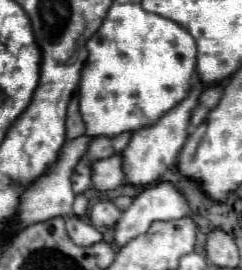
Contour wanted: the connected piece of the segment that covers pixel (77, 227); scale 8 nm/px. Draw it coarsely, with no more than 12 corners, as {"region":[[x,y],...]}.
{"region":[[80,216],[66,218],[68,236],[76,244],[90,246],[102,234]]}

